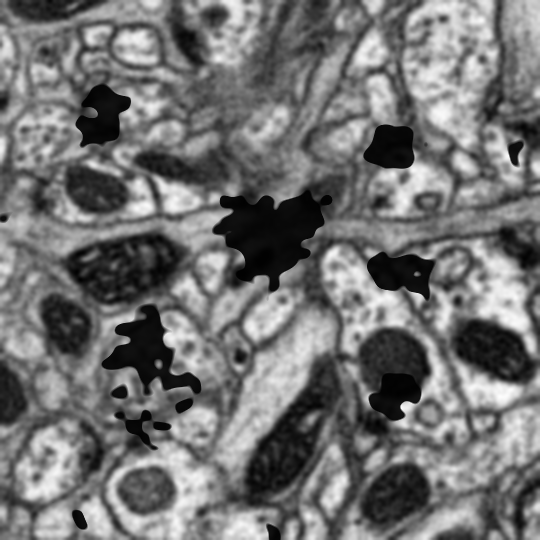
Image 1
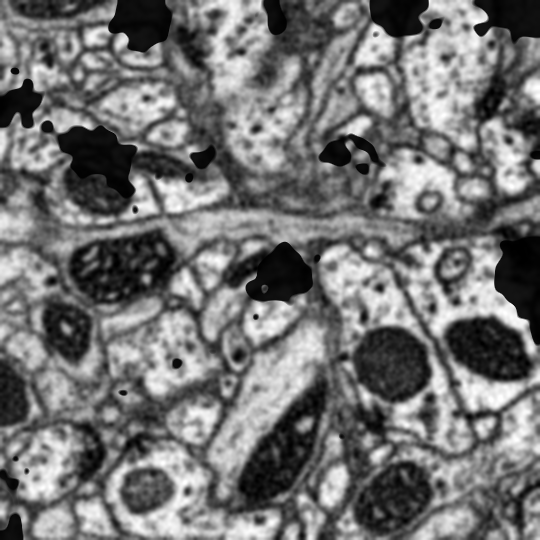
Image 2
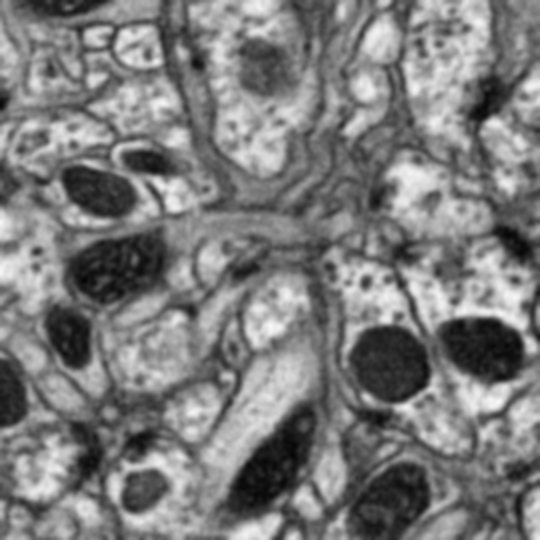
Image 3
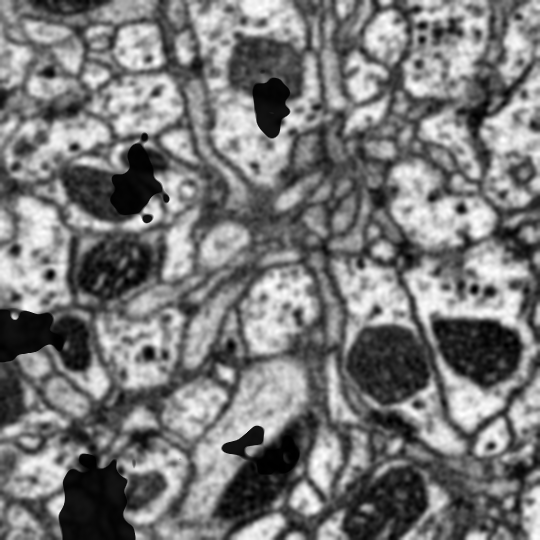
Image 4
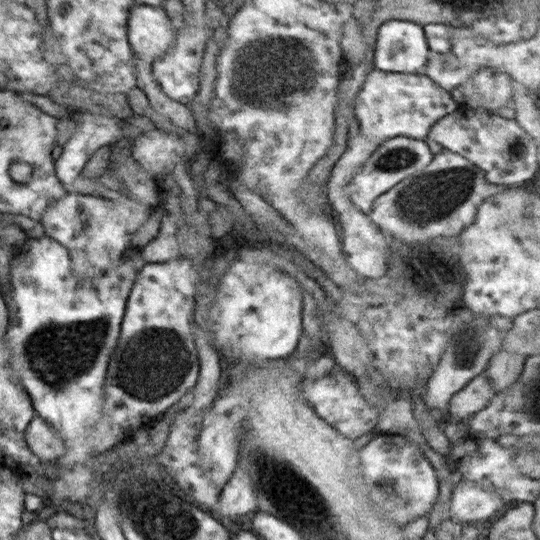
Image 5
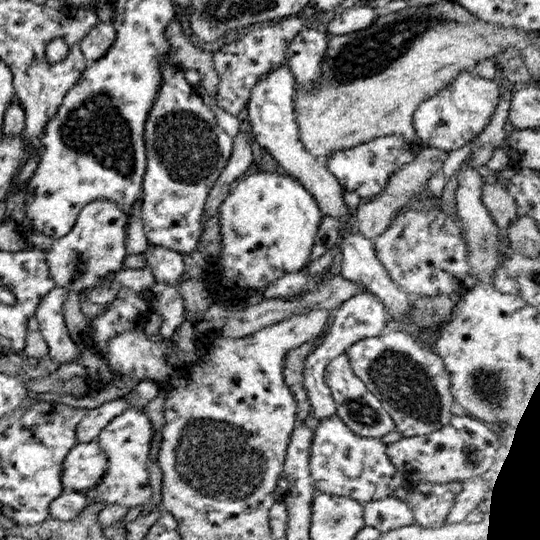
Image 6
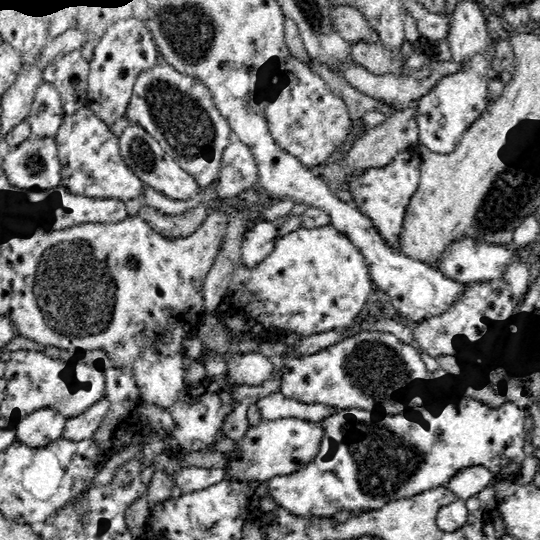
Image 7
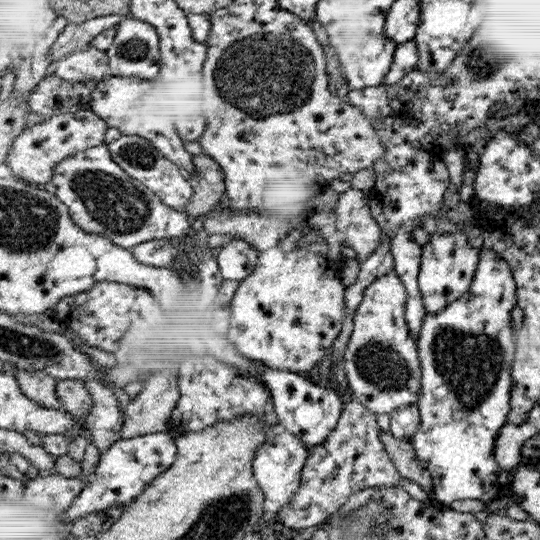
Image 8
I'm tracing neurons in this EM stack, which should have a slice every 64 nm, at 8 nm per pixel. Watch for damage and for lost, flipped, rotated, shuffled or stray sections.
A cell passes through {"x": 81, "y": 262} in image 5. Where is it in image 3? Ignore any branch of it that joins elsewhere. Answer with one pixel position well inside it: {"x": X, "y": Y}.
{"x": 412, "y": 175}

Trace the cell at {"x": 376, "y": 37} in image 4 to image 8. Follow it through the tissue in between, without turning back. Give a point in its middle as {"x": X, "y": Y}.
{"x": 404, "y": 21}

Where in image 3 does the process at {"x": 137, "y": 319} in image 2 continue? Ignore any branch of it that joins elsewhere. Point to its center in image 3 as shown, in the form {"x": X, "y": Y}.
{"x": 149, "y": 307}

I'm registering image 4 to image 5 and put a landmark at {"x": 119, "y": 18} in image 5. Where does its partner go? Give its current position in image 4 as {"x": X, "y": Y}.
{"x": 420, "y": 18}

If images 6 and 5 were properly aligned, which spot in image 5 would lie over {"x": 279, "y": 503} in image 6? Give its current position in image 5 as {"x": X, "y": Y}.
{"x": 344, "y": 49}

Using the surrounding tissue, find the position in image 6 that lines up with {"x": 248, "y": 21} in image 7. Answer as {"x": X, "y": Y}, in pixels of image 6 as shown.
{"x": 513, "y": 331}

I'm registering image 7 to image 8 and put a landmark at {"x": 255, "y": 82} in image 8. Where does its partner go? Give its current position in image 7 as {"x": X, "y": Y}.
{"x": 81, "y": 278}

